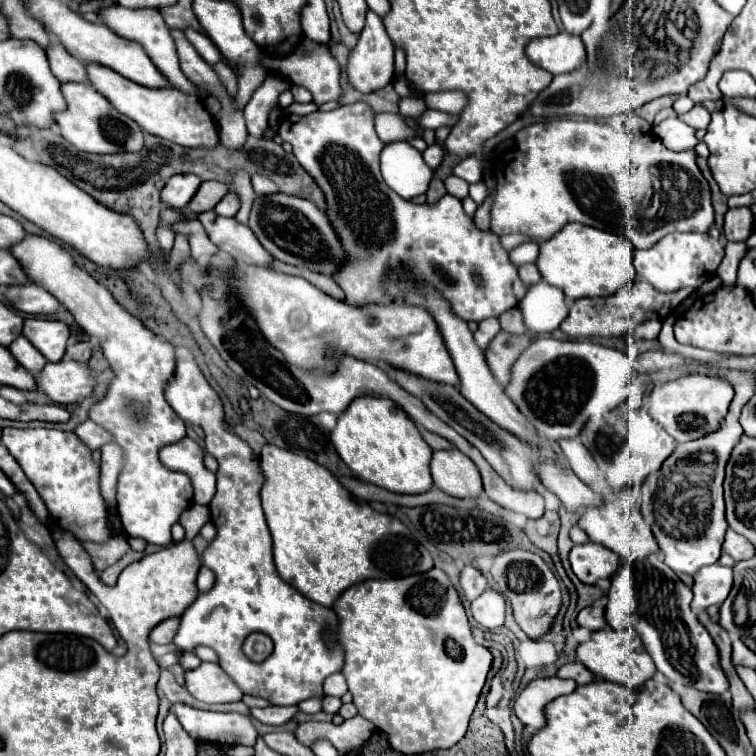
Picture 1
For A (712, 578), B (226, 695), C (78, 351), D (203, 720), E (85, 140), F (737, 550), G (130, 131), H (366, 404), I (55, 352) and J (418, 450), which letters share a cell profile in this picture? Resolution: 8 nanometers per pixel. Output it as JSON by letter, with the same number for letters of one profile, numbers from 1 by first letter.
{"A":1,"B":2,"C":3,"D":4,"E":5,"F":6,"G":5,"H":7,"I":8,"J":7}

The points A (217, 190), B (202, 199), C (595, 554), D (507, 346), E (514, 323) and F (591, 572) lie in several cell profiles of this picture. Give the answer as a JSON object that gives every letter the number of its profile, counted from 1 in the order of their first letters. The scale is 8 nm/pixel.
{"A":1,"B":1,"C":2,"D":3,"E":4,"F":2}

